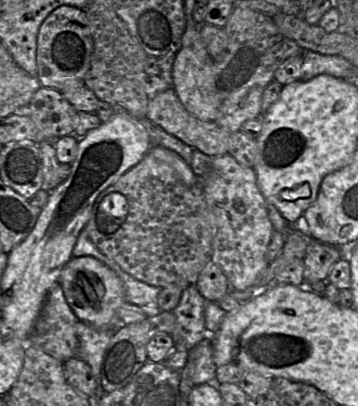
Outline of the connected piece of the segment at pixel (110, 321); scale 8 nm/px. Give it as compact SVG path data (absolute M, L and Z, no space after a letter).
M91 256L72 257L61 271L60 284L69 306L80 321L97 328L118 329L125 325L117 317L119 308L126 301L124 284L103 262Z

